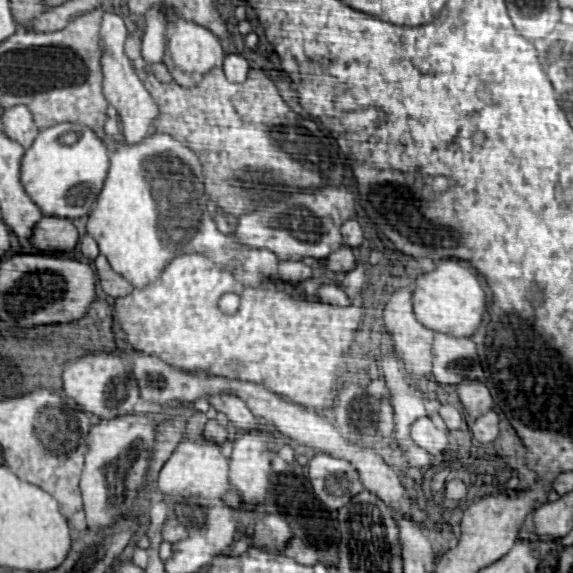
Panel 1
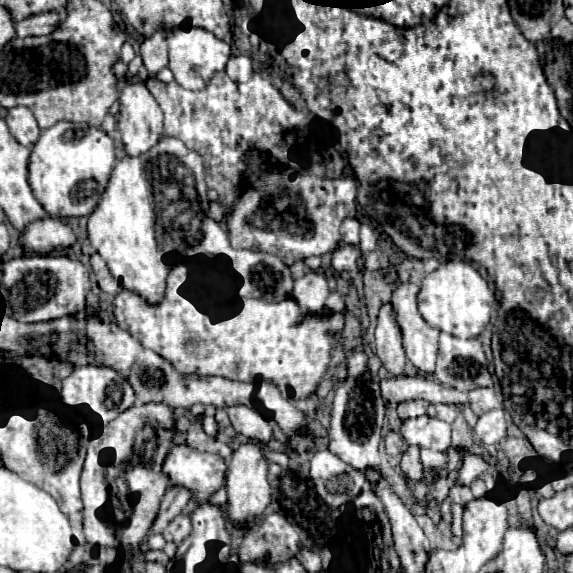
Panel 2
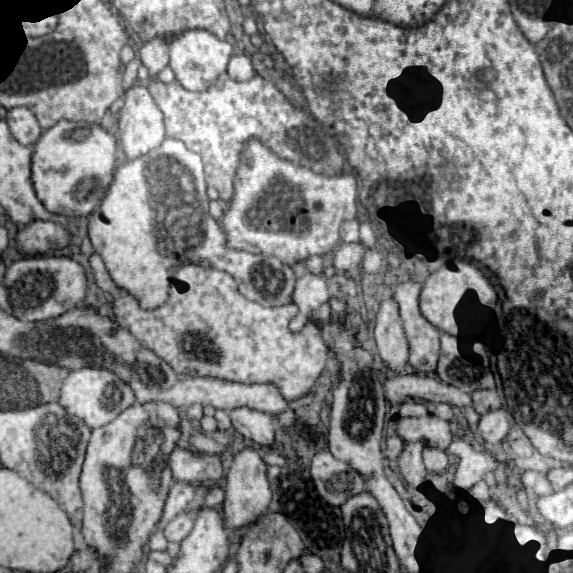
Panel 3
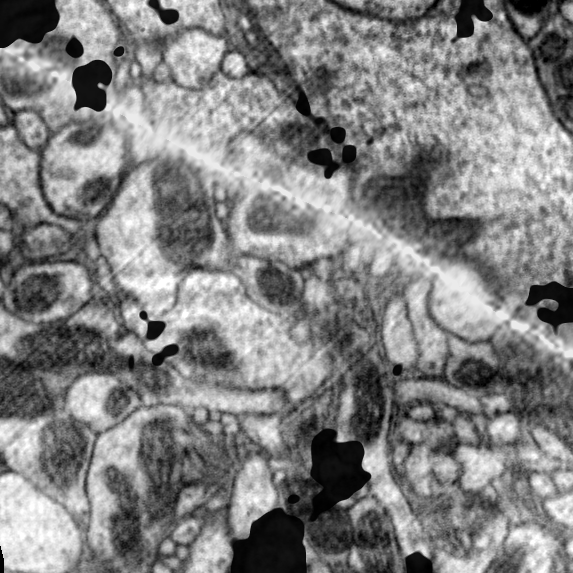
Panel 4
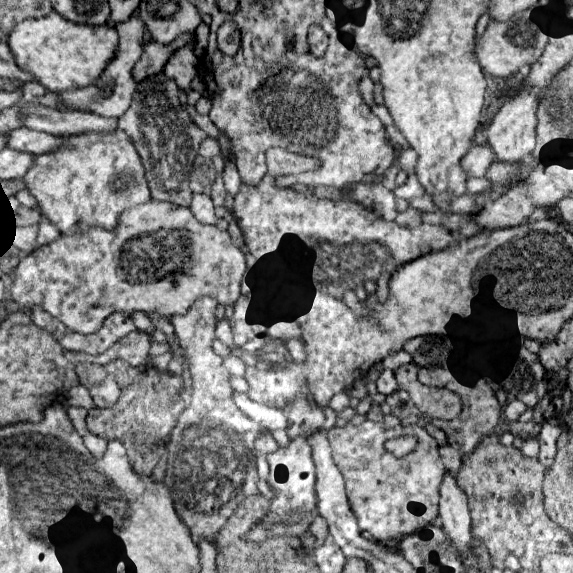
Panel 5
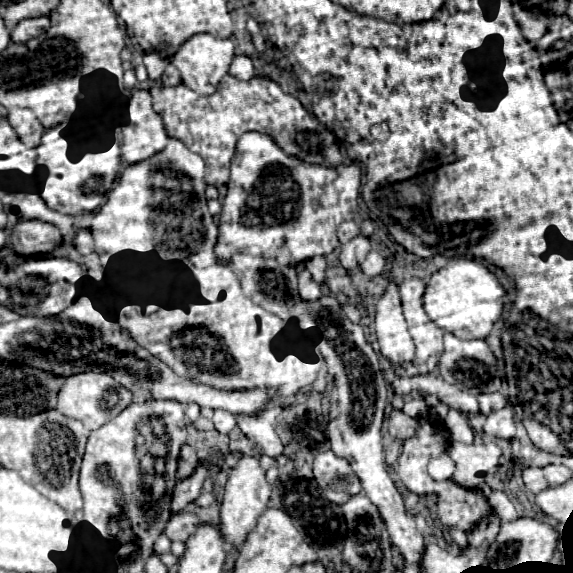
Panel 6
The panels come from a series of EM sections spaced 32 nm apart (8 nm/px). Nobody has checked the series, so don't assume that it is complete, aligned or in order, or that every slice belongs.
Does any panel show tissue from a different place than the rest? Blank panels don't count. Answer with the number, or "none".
5

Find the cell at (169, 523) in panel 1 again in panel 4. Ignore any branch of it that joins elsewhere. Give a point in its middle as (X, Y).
(188, 530)

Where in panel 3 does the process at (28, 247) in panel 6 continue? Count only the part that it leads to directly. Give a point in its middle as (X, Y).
(40, 237)

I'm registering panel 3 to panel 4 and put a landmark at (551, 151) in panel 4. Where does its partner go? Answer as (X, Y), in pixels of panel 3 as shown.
(558, 155)

